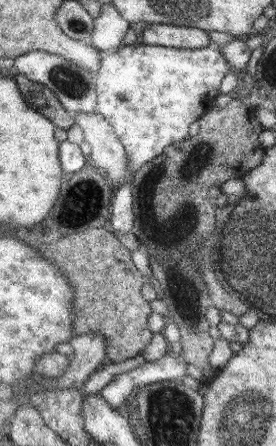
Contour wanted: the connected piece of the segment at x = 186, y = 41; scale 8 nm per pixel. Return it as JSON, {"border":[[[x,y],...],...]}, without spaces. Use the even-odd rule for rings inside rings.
{"border":[[[146,24],[141,31],[146,46],[195,49],[210,46],[204,30],[171,24]]]}

